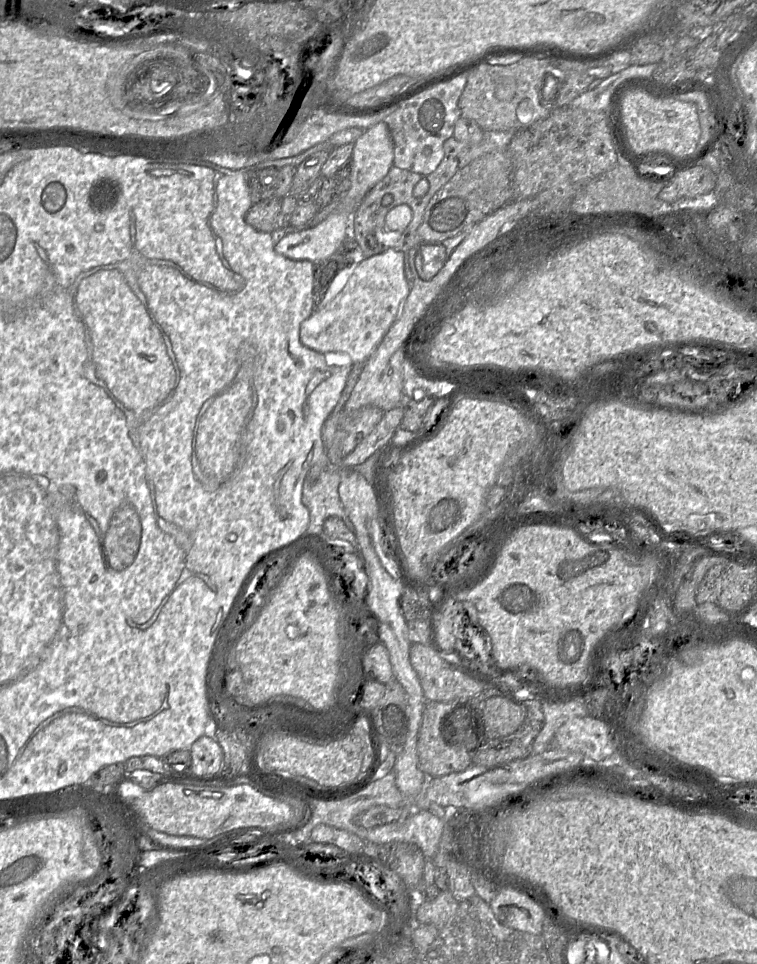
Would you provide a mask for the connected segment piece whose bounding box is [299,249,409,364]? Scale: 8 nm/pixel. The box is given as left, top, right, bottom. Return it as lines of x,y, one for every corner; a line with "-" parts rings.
388,249
360,260
347,284
328,304
318,305
300,325
302,344
320,353
344,352
354,364
364,363
395,322
409,294
404,272
404,252

